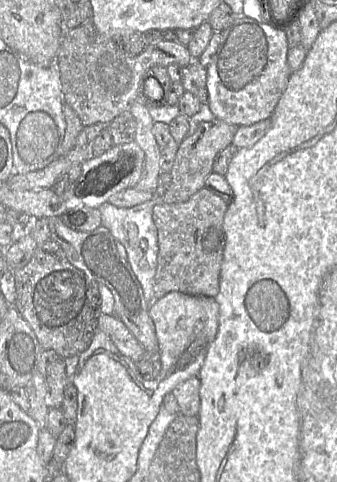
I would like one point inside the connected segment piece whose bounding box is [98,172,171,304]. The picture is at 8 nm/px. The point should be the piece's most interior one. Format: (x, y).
(134, 227)

